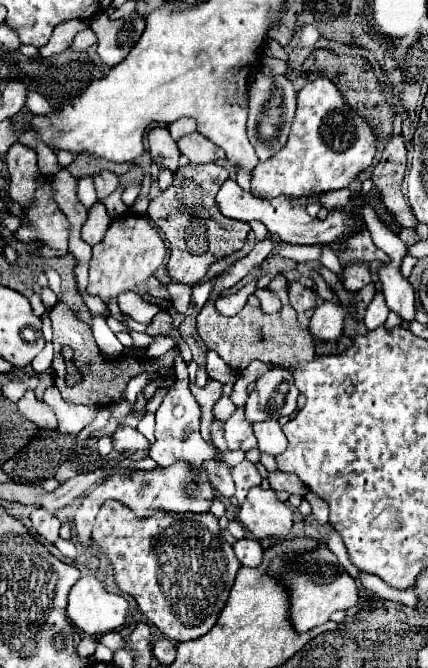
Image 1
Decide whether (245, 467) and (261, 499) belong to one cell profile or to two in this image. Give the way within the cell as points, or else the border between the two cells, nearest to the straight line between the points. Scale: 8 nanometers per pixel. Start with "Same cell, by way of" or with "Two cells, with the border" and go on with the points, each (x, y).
Two cells, with the border (240, 507), (243, 505), (243, 502), (245, 502), (245, 498), (247, 498), (249, 490), (253, 488), (253, 486), (261, 485)

